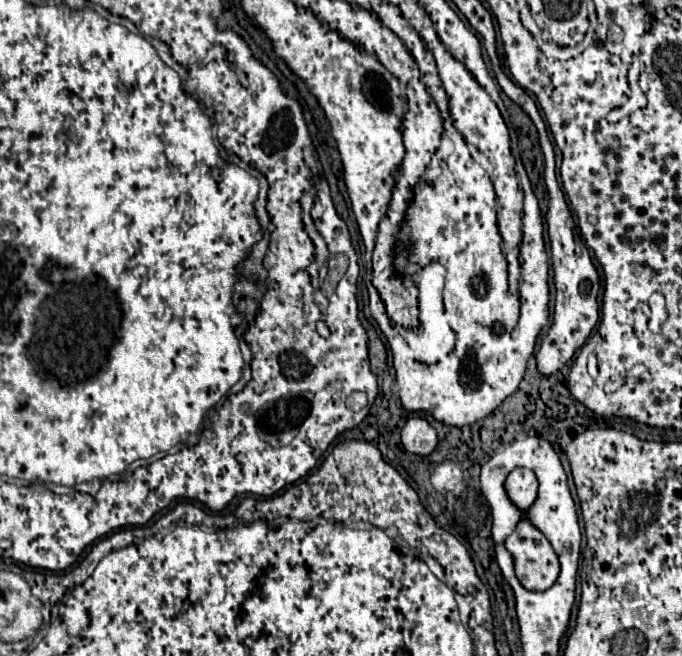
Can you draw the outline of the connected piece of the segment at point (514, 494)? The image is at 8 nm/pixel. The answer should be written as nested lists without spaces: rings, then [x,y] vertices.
[[[514,468],[514,472],[510,472],[506,478],[506,492],[518,508],[526,510],[528,506],[532,506],[538,494],[538,482],[534,472],[528,468]]]

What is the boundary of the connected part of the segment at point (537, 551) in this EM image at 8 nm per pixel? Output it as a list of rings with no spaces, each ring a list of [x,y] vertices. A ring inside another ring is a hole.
[[[522,520],[504,542],[512,552],[520,584],[528,590],[548,590],[560,572],[560,562],[548,538],[528,520]]]

